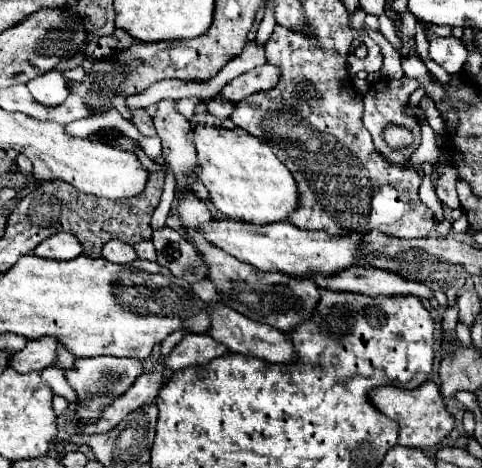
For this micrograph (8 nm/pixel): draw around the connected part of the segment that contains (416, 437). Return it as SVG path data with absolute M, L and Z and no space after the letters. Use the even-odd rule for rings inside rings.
M434 381L422 383L416 391L404 391L398 387L376 387L368 393L368 397L372 397L372 405L378 411L398 421L400 425L398 445L402 447L418 447L418 449L434 447L454 429L454 417L446 411L444 399Z

